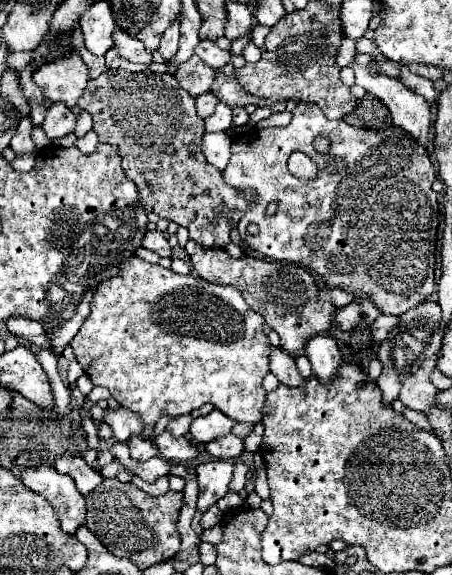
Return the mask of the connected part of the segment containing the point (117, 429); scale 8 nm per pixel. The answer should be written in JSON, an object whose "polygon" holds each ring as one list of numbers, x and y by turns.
{"polygon":[[119,408,115,412,105,412,105,422,113,428,115,440,119,442,127,442,129,436,137,436,143,432,143,422,141,418,137,418,131,410]]}

